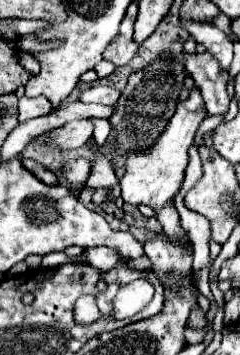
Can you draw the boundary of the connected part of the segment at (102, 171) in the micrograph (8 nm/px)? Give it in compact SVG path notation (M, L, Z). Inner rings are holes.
M97 144L91 150L95 154L95 166L93 166L91 176L87 180L87 186L89 188L115 188L119 180L117 180L117 176L113 172L109 160L103 154L99 154L99 146Z

